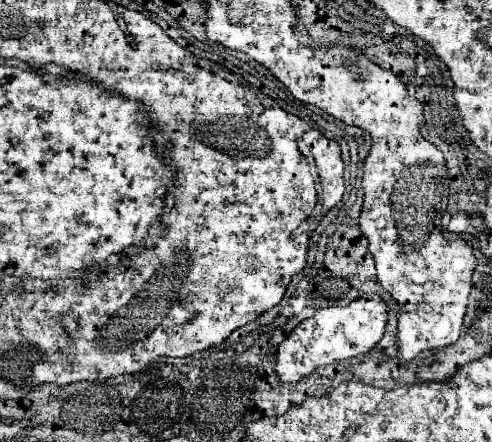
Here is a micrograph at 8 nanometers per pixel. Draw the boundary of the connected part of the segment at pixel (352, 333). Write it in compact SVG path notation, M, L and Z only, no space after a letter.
M364 294L348 306L332 306L316 310L312 318L302 320L278 346L276 372L282 374L284 382L298 382L302 376L312 374L318 366L342 360L346 356L364 354L382 336L388 322L388 304L376 294Z

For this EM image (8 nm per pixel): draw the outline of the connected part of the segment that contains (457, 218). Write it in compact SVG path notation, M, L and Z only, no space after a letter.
M458 212L452 216L450 224L448 224L448 232L470 232L472 224L470 224L470 214L468 212Z

